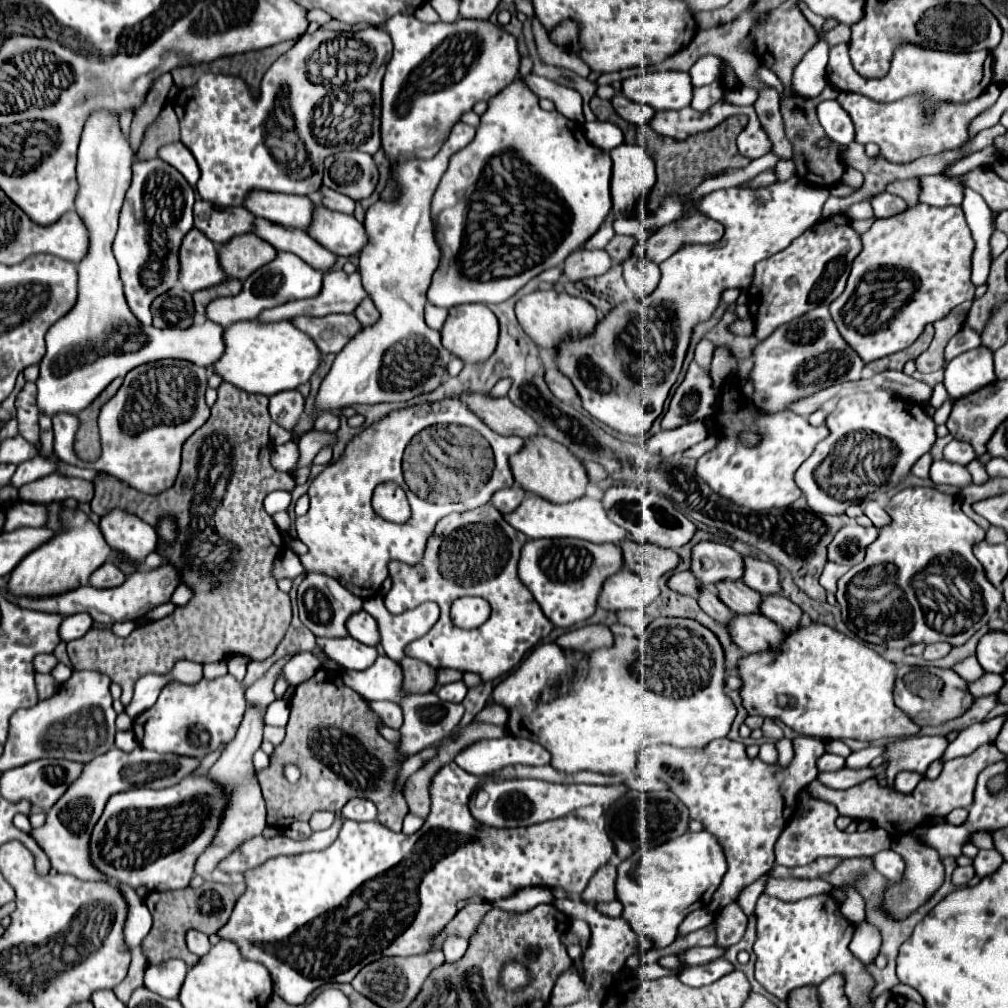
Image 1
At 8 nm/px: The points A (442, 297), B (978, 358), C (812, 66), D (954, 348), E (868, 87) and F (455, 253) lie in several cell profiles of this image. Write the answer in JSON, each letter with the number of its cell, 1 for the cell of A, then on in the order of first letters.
{"A":1,"B":2,"C":3,"D":4,"E":5,"F":1}

